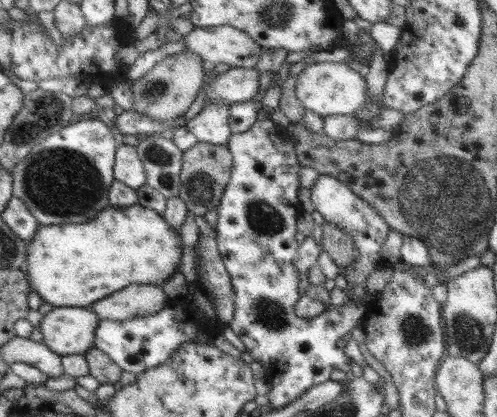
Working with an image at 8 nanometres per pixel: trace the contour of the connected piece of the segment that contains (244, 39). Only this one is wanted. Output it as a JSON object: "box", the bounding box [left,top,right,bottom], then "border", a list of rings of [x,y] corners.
{"box":[182,25,264,68],"border":[[[220,25],[215,27],[196,27],[190,33],[182,34],[187,49],[195,52],[206,65],[228,64],[228,66],[242,68],[255,68],[264,50],[258,43],[255,43],[245,32]]]}

